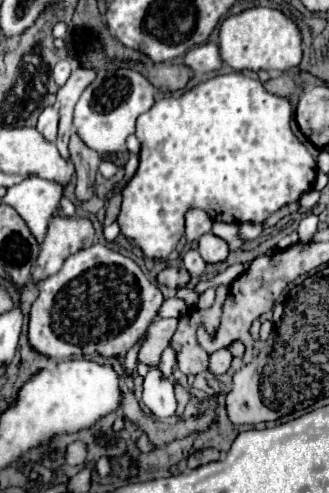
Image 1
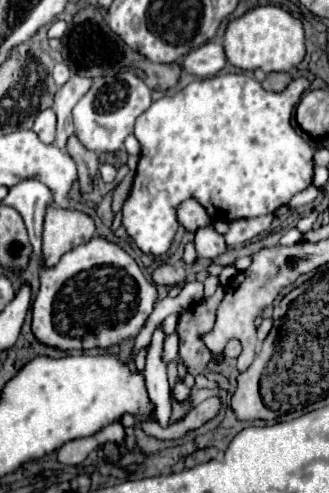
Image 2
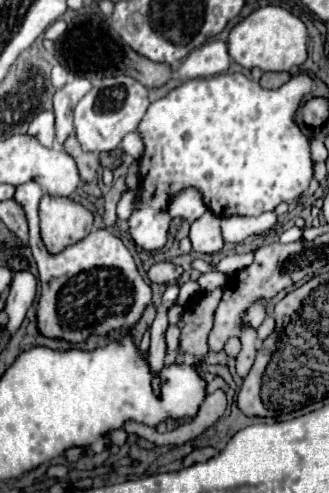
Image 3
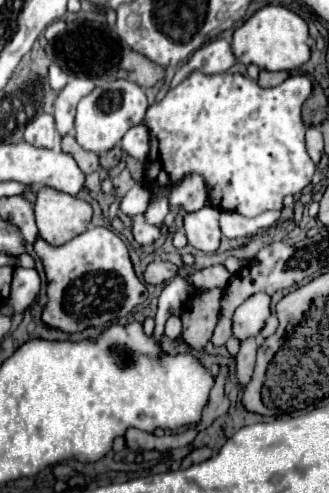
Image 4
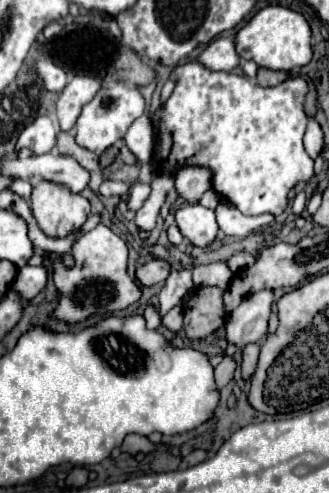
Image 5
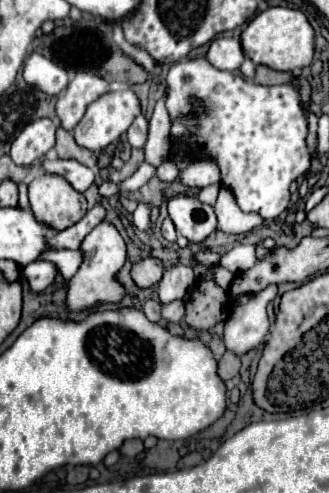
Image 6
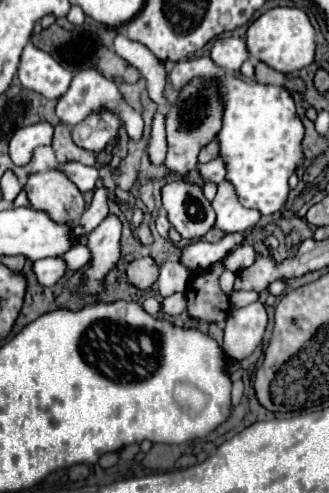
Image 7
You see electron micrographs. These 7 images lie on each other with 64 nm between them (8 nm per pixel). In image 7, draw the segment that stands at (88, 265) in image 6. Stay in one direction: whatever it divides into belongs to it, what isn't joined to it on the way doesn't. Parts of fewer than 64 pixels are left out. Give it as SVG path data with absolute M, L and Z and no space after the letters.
M108 214L102 224L90 232L86 246L92 250L92 266L84 274L84 292L98 294L102 290L100 280L114 268L120 258L120 232L122 222L116 214Z

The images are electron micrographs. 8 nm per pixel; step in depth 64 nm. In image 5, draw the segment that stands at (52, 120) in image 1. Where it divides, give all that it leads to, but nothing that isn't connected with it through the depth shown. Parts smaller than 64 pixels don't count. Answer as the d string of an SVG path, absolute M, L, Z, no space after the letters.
M40 116L28 128L24 128L24 132L20 134L20 138L16 142L14 152L28 148L28 150L32 150L34 156L46 154L56 146L56 134L58 134L58 130L56 130L52 118Z

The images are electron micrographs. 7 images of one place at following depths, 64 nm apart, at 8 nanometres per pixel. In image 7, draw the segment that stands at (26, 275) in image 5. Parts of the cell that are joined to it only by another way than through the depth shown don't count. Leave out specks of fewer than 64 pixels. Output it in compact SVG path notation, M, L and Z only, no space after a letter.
M42 258L34 262L34 272L36 278L42 286L54 286L64 274L66 274L66 262L64 258Z

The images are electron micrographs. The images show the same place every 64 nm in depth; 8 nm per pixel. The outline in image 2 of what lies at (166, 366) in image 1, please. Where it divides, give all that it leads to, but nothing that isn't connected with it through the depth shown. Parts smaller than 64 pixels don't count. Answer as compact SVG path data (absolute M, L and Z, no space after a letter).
M170 334L166 336L166 342L164 342L164 360L166 362L172 362L178 358L178 334Z

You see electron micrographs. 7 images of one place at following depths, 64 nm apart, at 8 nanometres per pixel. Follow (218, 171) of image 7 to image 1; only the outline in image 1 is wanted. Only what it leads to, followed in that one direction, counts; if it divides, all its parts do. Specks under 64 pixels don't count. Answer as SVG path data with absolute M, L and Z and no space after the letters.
M190 208L184 220L186 220L186 240L188 242L196 242L204 232L210 232L212 228L210 216L200 208Z

